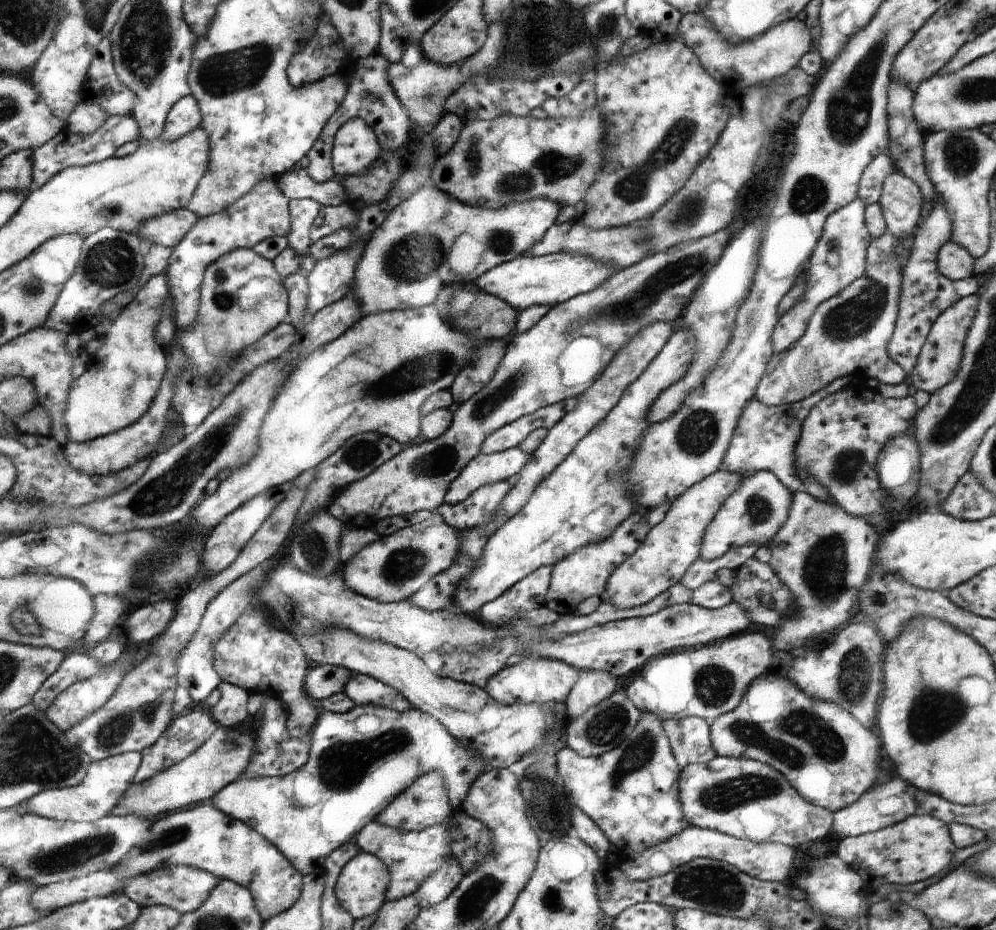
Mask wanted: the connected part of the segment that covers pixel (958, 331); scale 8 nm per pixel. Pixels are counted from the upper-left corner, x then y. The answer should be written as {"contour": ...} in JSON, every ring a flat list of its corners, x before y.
{"contour":[[970,295,955,302,949,306,931,326,931,332,928,333,917,363,913,366,910,373,910,382,928,394,947,385,954,377,956,368,960,366,963,357,963,346,966,335,974,322,976,316,979,298,976,295]]}

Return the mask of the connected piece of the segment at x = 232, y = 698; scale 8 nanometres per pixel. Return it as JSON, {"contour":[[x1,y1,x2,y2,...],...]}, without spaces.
{"contour":[[222,682,218,688,221,698,215,706,210,707,210,716,218,726,237,728,249,715,246,710,248,694,243,688,230,683]]}

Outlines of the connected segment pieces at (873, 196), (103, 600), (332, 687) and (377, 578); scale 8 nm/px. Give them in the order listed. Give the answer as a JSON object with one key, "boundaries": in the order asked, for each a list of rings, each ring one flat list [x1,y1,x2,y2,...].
{"boundaries":[[[886,152,879,154,862,173,859,180,857,197,868,205,878,203,885,178,896,168]],[[99,594,93,597,94,614,86,633,82,637,84,644,100,644,110,636,110,630,118,624,124,610,122,600,116,595]],[[336,665,315,666,308,676,307,686,310,696,324,701,333,694,341,693,345,690,350,677,352,673,348,669]],[[432,517,397,530,369,544,343,564,341,576,345,585,358,594,381,603,408,601,417,590,457,562,461,552,462,532,442,519]]]}

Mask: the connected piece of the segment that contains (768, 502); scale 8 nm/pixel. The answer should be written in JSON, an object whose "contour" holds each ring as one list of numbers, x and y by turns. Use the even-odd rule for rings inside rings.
{"contour":[[761,470,742,476,742,490,722,505,722,514,714,517,714,526,710,526,704,538,701,548,701,557,704,560,712,560,724,556,733,547,744,545,766,546,772,538,780,532,782,525,789,518,789,512,793,504,793,493,770,471]]}

